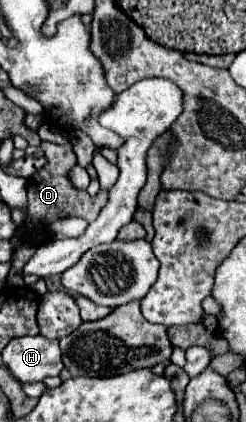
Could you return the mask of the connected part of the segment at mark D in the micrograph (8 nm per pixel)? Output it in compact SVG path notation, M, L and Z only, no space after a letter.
M42 143L42 149L46 153L46 165L28 179L28 223L50 223L56 221L62 215L68 217L82 217L86 221L94 221L100 213L100 209L108 201L108 191L100 191L96 197L90 197L86 191L78 191L72 187L68 179L68 171L76 165L76 155L72 151L72 145L56 145L56 143Z

